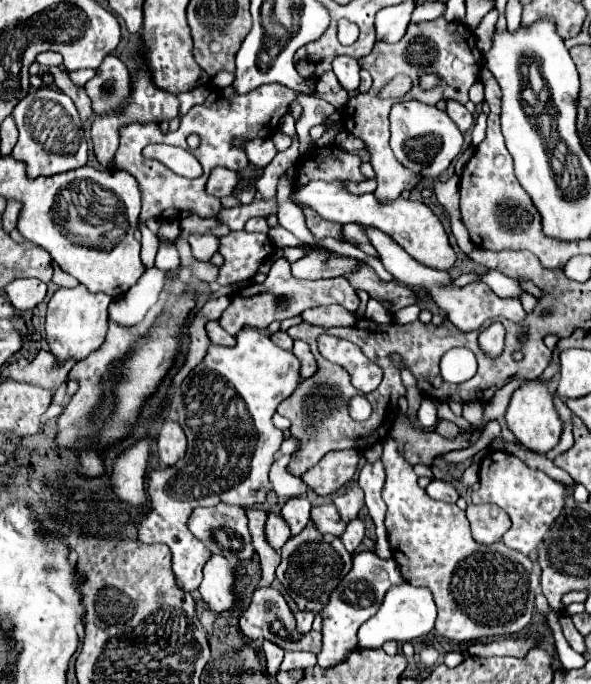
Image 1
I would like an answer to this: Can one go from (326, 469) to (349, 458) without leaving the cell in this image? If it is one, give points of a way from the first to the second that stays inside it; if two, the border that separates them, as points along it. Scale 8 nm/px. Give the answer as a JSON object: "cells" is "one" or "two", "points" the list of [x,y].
{"cells":"one","points":[[329,466]]}

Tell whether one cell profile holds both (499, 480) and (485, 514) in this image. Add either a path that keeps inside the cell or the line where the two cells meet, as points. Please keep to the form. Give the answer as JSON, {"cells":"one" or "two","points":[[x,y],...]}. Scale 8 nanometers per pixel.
{"cells":"two","points":[[472,504],[494,504],[498,507],[501,507],[507,513],[507,516],[510,516],[510,530],[502,537],[501,541]]}

